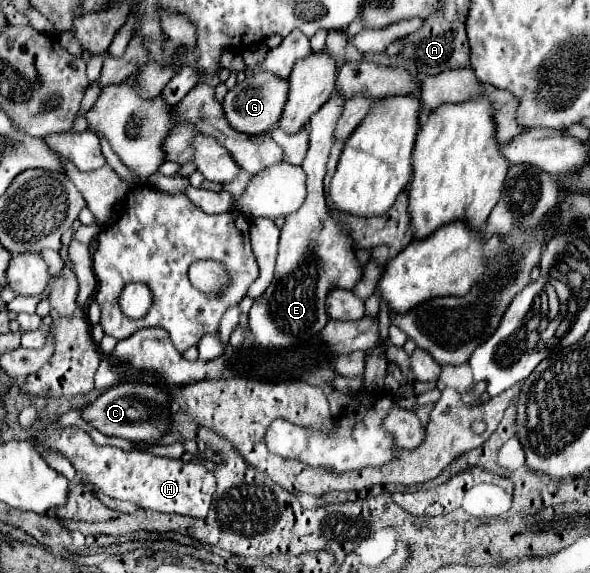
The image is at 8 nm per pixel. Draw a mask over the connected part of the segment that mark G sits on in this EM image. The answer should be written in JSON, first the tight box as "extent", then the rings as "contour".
{"extent":[223,42,289,136],"contour":[[[265,42],[253,44],[253,48],[243,50],[243,62],[245,62],[245,68],[249,68],[249,76],[239,86],[229,90],[223,100],[223,110],[225,110],[227,122],[235,130],[239,130],[243,134],[251,134],[251,136],[265,134],[267,130],[277,126],[277,120],[281,118],[285,100],[289,94],[289,80],[281,80],[279,76],[273,76],[271,72],[265,72],[261,68],[261,60],[265,60],[267,52],[269,52],[269,48],[265,46]]]}

